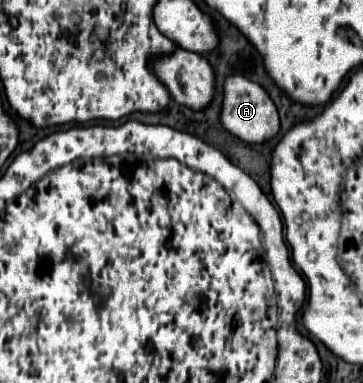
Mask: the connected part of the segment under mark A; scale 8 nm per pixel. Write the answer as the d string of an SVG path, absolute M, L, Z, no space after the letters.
M232 75L224 83L224 107L220 121L232 135L246 143L264 143L274 137L280 129L278 111L268 93L258 83L252 83L240 75Z

